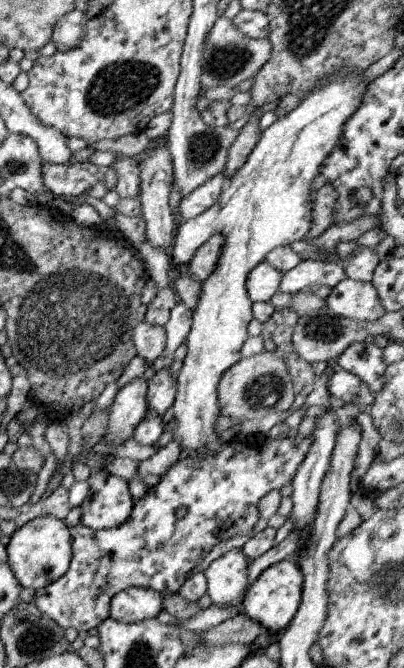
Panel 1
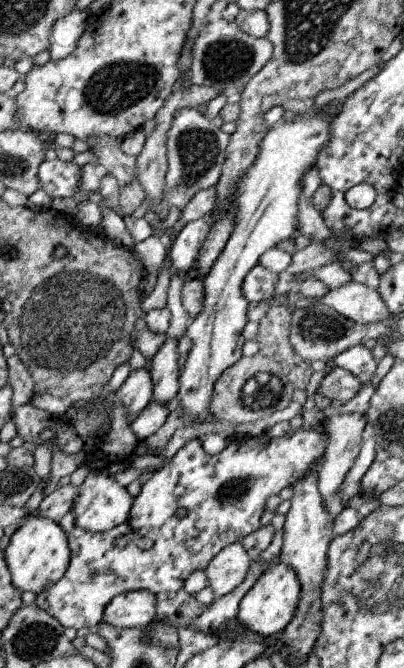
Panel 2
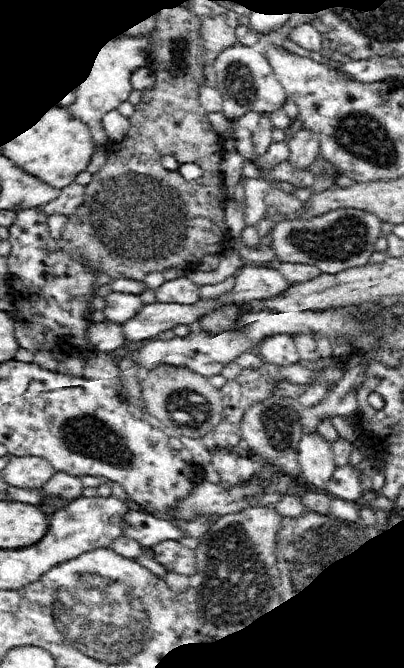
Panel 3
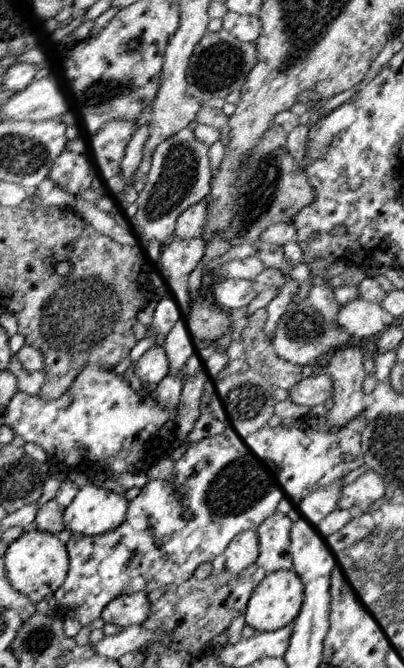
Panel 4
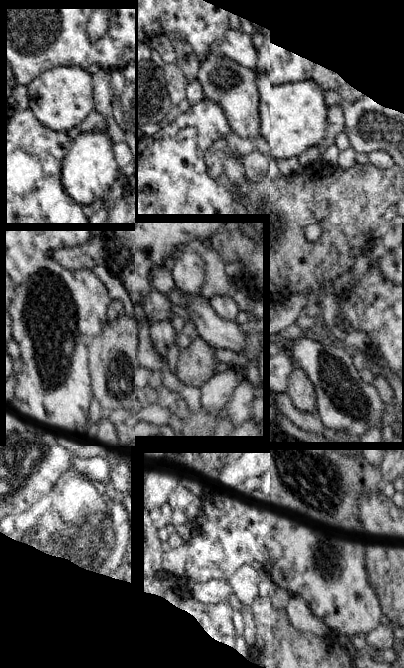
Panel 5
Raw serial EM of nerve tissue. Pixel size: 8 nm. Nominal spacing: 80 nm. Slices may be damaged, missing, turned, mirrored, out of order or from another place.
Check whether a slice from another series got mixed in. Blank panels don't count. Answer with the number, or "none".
none

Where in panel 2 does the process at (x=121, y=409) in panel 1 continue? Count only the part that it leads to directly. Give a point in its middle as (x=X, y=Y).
(x=135, y=392)

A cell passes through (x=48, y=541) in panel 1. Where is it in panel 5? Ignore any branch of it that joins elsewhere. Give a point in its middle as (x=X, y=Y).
(x=61, y=97)

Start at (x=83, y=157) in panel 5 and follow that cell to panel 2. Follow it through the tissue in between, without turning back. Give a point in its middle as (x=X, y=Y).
(x=100, y=505)

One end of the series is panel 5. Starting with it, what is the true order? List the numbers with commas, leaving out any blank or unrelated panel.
5, 4, 3, 2, 1

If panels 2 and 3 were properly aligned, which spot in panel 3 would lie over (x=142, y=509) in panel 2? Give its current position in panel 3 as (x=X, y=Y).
(x=12, y=375)

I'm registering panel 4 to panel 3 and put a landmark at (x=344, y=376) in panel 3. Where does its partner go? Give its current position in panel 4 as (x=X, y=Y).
(x=302, y=247)

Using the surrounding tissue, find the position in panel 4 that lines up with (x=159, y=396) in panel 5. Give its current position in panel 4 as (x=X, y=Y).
(x=250, y=345)

